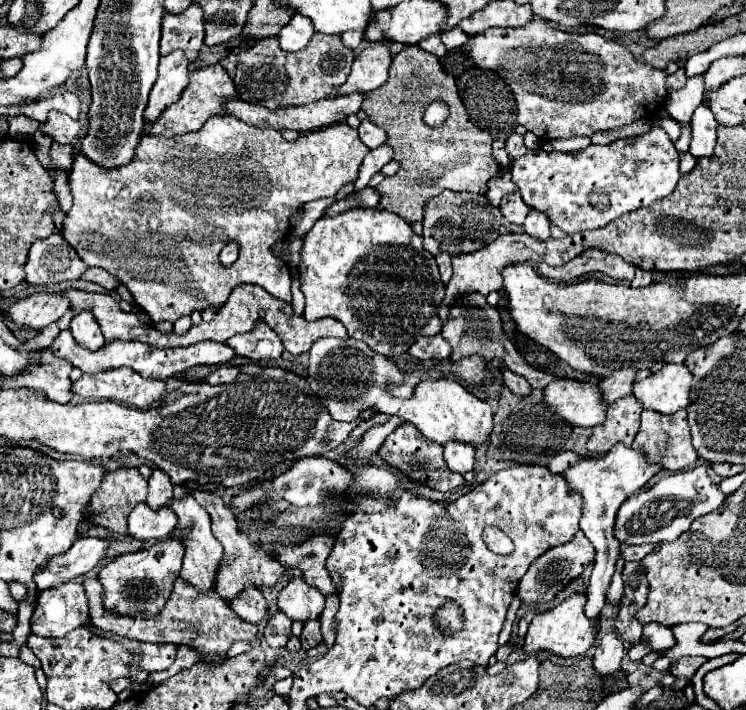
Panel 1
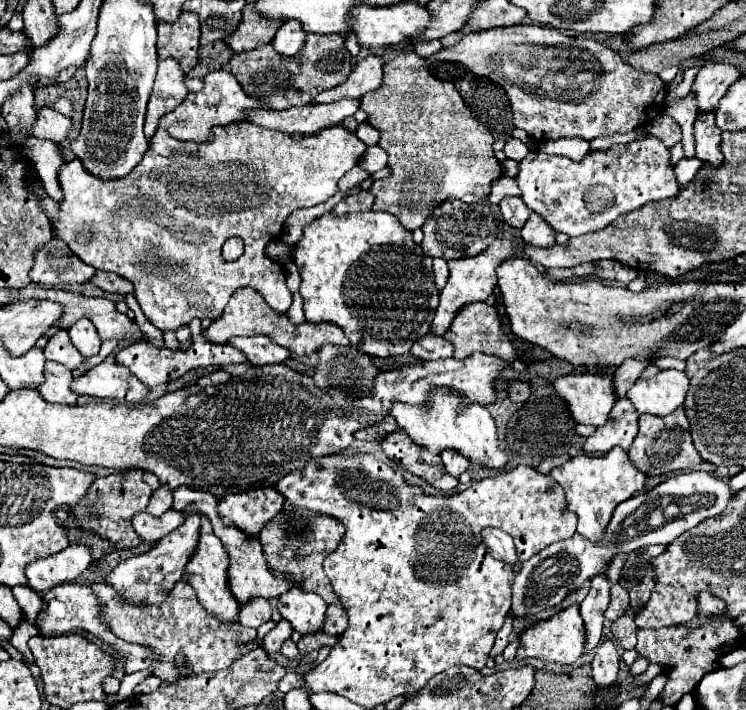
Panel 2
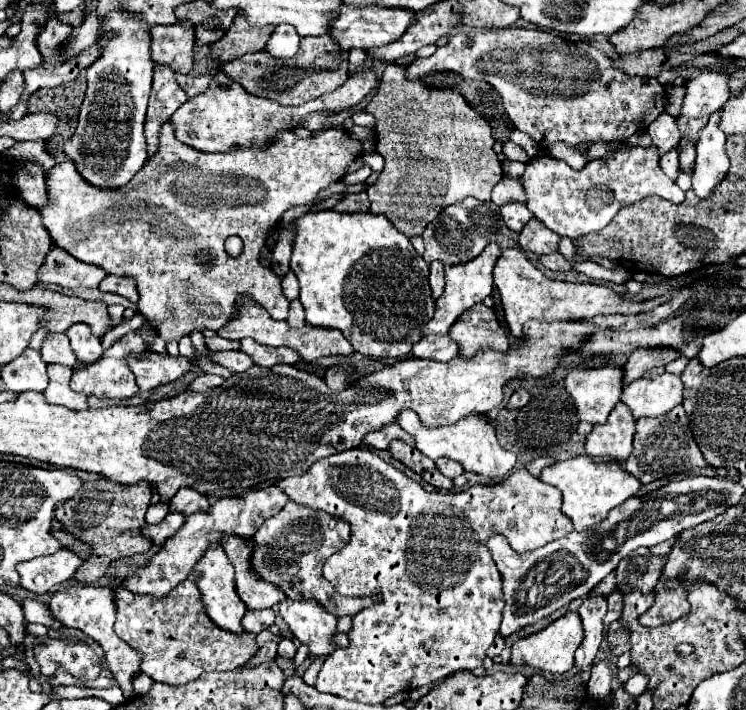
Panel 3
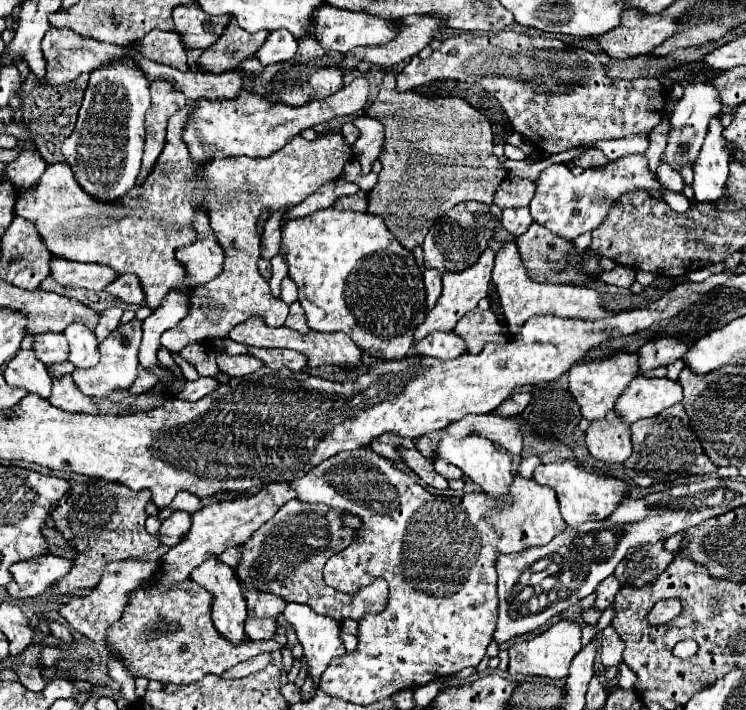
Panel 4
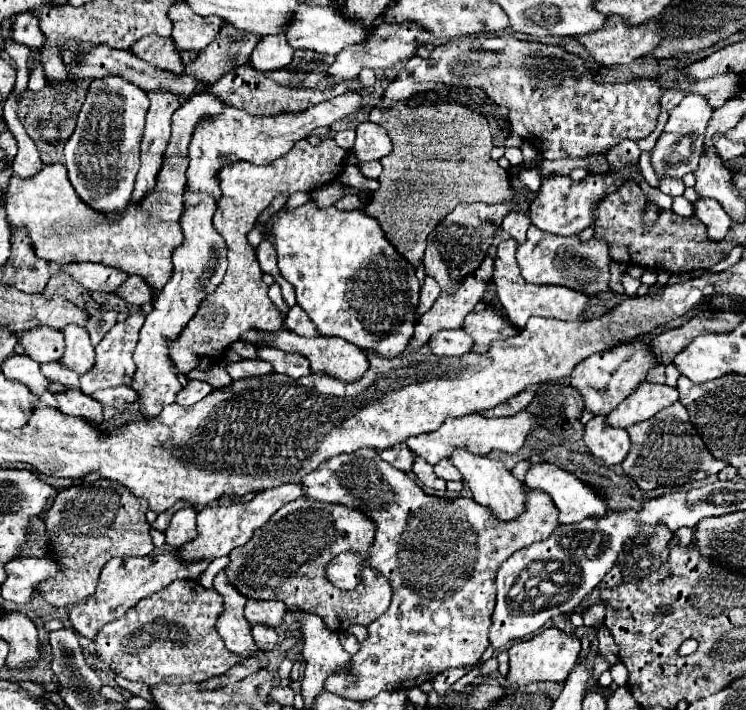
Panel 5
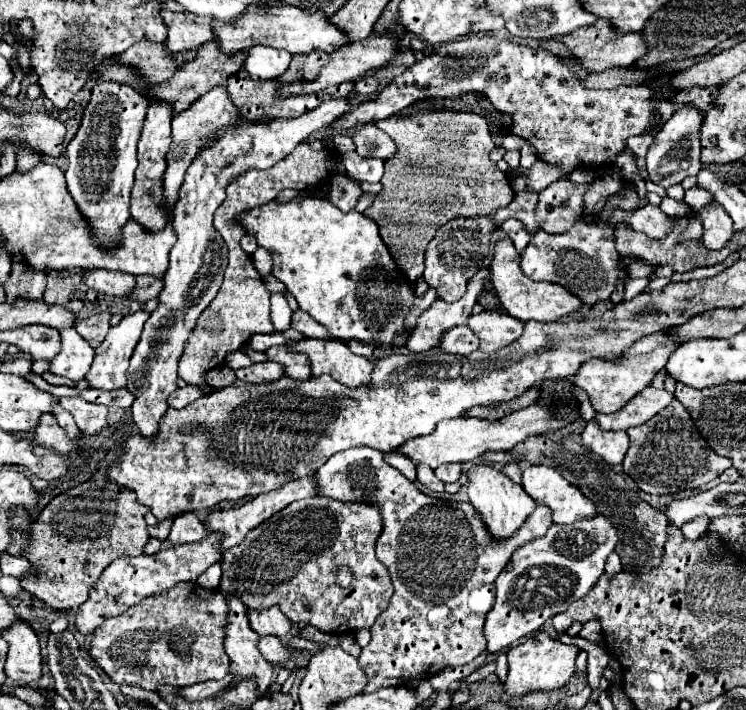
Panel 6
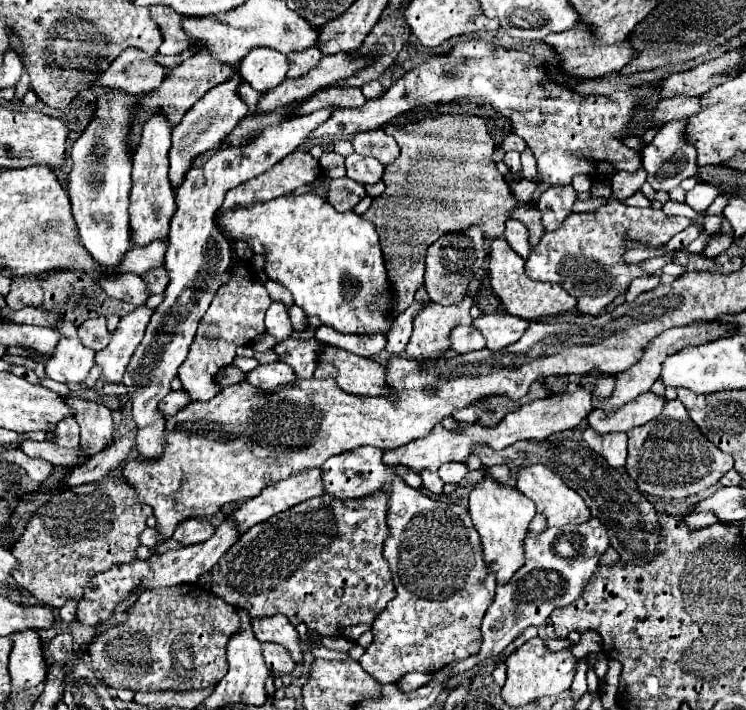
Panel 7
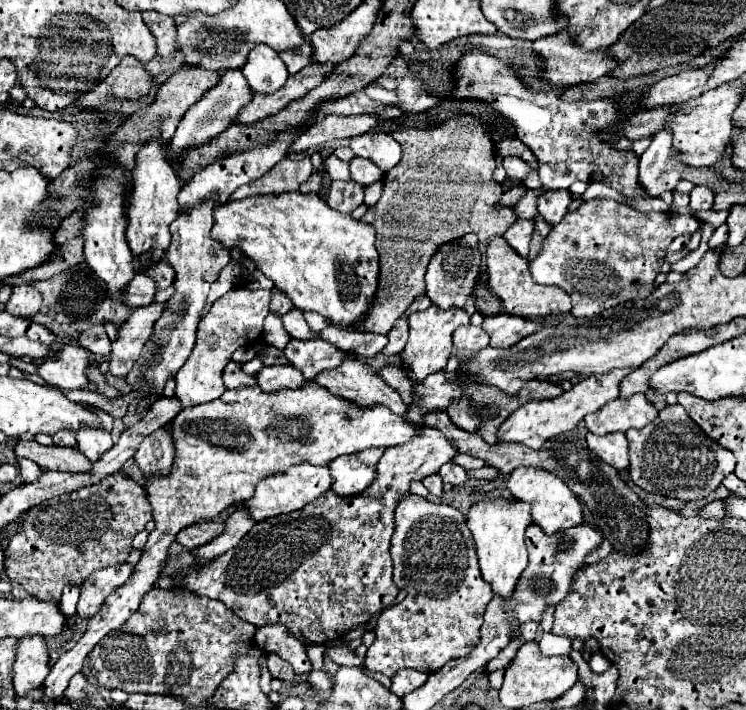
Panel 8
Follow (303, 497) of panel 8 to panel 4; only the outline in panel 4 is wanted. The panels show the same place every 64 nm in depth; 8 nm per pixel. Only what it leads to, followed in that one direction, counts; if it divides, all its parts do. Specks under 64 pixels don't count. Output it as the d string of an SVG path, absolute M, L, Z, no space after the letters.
M270 484L254 496L210 504L210 506L204 506L202 510L194 512L192 514L192 528L190 528L188 536L184 536L184 540L180 540L180 544L172 546L160 558L160 576L162 578L156 580L156 584L152 584L152 586L168 588L180 580L186 580L190 576L190 572L198 564L202 564L206 558L218 556L230 546L244 544L264 522L268 522L292 498L296 498L296 494L294 494L294 490L288 488L288 484Z

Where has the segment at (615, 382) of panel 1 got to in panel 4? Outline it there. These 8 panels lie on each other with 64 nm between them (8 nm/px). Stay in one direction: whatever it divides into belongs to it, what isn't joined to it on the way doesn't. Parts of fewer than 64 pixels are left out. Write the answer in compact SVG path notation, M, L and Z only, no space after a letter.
M662 336L642 346L640 352L640 374L646 370L654 370L658 366L668 366L676 362L688 350L688 338Z

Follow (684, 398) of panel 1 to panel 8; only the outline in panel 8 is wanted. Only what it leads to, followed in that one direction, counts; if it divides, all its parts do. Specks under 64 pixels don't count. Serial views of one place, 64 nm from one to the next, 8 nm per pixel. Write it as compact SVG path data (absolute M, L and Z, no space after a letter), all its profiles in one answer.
M636 394L628 400L616 398L602 406L598 412L588 414L584 424L594 434L626 432L630 428L644 428L658 416L658 408L646 398L646 394Z

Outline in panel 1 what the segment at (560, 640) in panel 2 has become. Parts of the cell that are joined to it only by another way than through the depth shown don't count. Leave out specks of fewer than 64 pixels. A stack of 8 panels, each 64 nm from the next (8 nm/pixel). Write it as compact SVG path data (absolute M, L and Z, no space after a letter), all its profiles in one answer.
M574 592L572 596L562 600L556 608L538 612L532 618L530 628L526 632L526 640L524 640L526 652L552 650L554 654L564 658L584 654L596 642L596 636L600 632L600 616L596 620L588 620L588 616L584 616L584 596L586 596L584 592Z

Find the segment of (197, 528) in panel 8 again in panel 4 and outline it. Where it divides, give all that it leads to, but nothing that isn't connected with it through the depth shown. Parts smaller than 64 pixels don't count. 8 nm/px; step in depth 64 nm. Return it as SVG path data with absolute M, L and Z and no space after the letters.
M174 512L170 518L166 518L160 526L158 540L164 548L170 548L180 542L180 538L188 532L190 528L190 514L188 512Z

